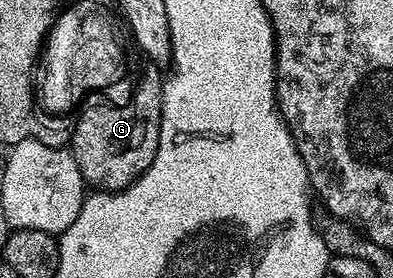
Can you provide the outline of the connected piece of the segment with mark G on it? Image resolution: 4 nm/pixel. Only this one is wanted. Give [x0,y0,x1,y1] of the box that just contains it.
[71,63,163,190]

